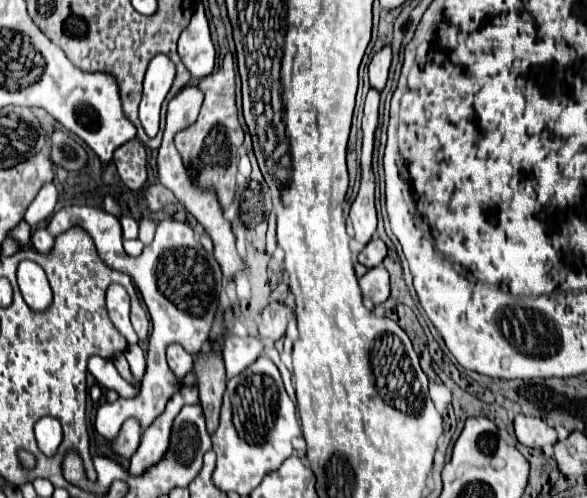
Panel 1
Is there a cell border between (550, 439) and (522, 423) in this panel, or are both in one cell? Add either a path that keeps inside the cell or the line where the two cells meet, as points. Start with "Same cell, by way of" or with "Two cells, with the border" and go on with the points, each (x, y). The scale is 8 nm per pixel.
Same cell, by way of (535, 429)

